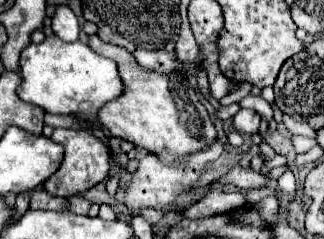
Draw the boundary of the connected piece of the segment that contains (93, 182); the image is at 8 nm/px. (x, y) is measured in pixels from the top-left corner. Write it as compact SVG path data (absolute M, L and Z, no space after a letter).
M55 128L55 132L51 134L53 142L59 142L65 146L65 160L61 164L61 168L45 182L45 190L53 196L61 196L61 198L69 198L73 194L83 194L85 190L97 186L99 182L103 182L109 174L109 160L111 160L111 150L109 146L99 140L91 130L73 130L73 128Z

